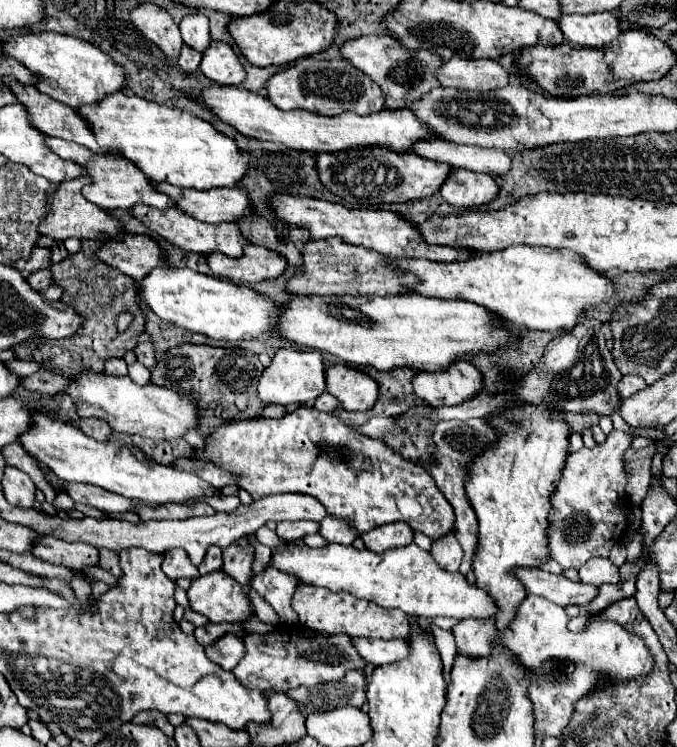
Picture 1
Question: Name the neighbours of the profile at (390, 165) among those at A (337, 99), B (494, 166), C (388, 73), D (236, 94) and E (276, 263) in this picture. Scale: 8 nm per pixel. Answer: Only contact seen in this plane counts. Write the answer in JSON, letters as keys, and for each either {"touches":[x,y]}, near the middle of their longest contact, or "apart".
{"A":"apart","B":{"touches":[430,159]},"C":"apart","D":{"touches":[364,146]},"E":"apart"}

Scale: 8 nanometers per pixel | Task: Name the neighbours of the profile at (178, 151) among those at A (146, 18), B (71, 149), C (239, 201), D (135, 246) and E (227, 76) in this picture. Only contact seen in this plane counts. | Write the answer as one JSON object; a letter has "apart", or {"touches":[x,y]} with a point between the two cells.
{"A":"apart","B":{"touches":[130,162]},"C":{"touches":[194,188]},"D":"apart","E":"apart"}

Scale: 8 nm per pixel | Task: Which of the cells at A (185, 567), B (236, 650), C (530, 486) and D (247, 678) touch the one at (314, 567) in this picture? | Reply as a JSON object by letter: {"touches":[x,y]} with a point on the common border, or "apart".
{"A":"apart","B":"apart","C":{"touches":[488,596]},"D":"apart"}

